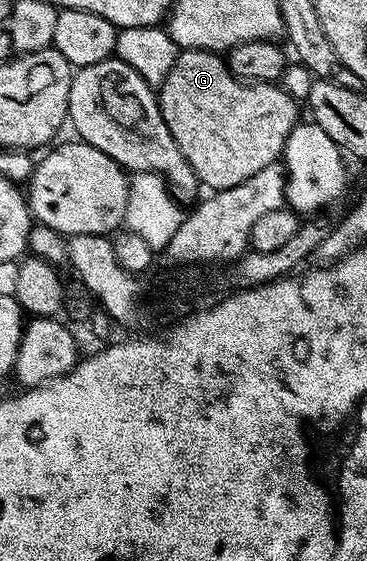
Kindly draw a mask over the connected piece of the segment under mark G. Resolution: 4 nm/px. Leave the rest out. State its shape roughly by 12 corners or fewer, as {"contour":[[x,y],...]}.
{"contour":[[179,51],[157,98],[199,185],[279,163],[300,122],[281,83]]}

